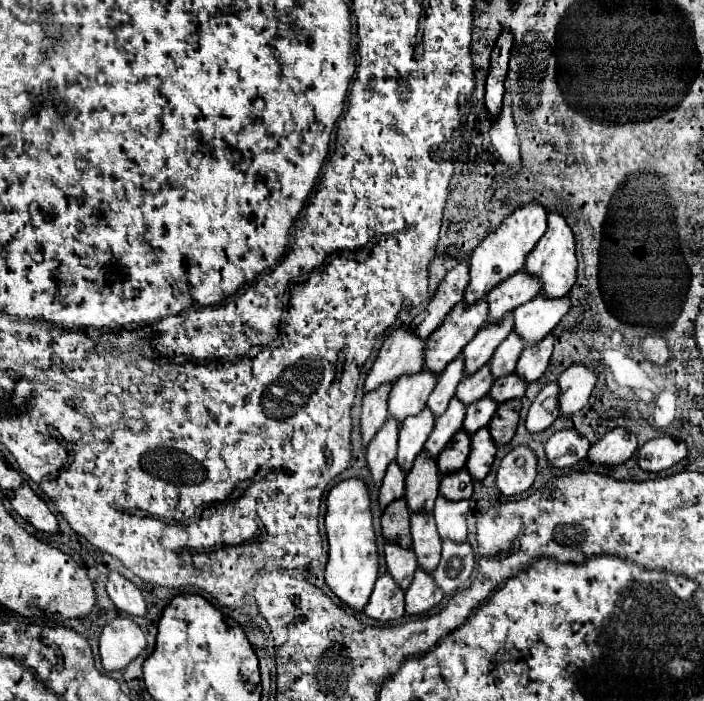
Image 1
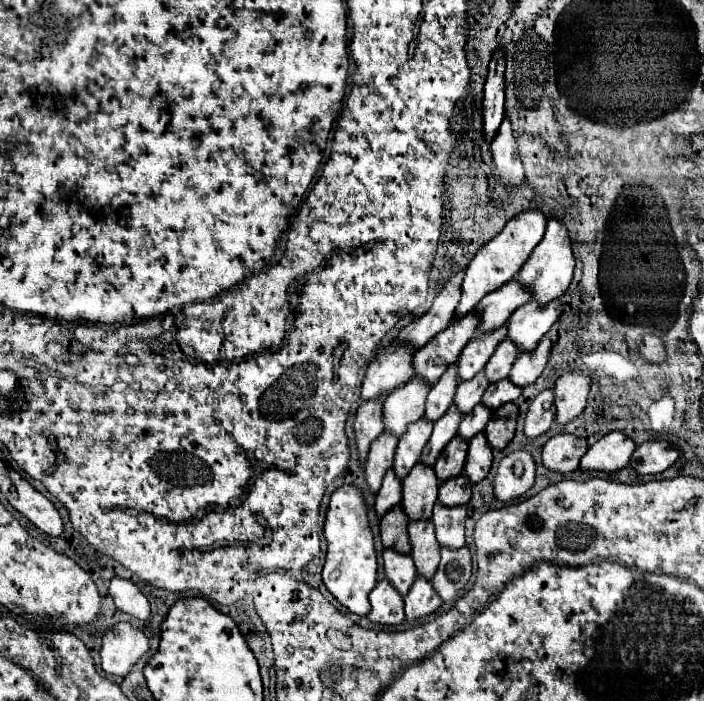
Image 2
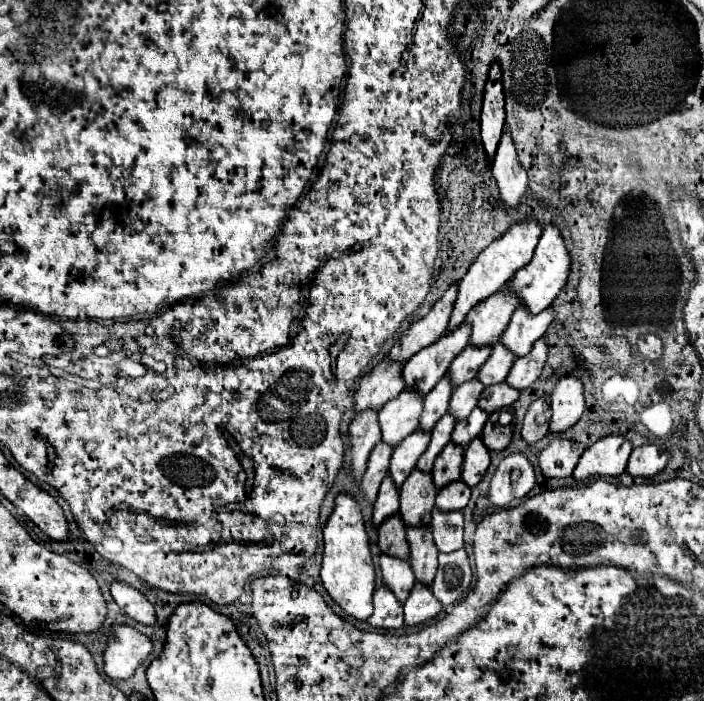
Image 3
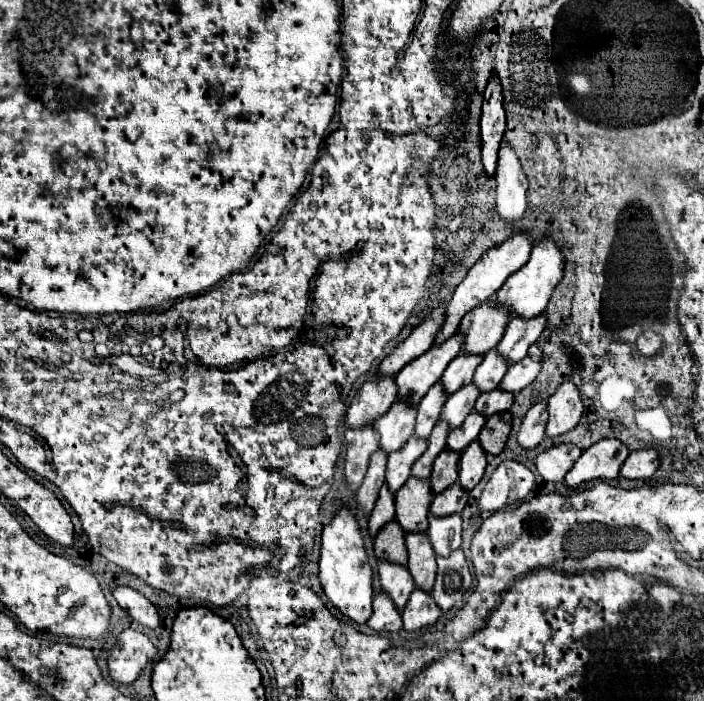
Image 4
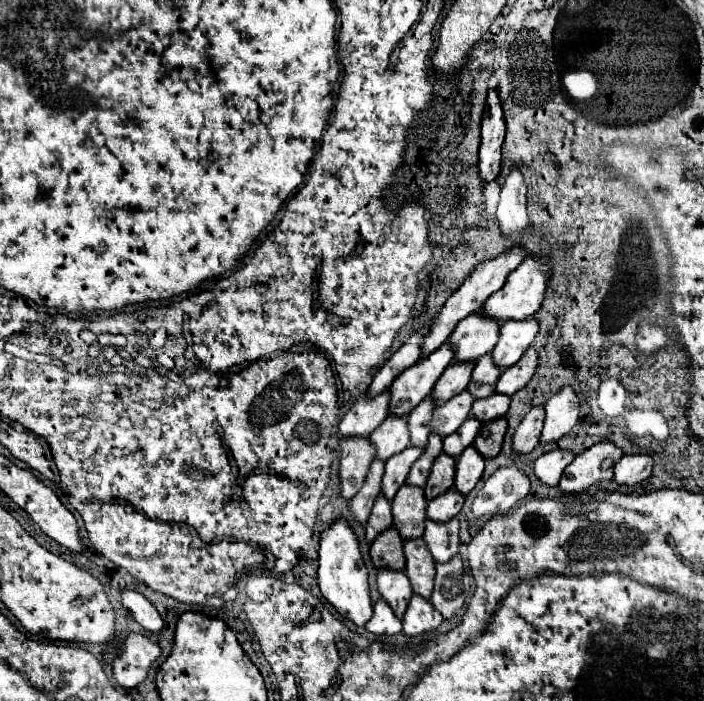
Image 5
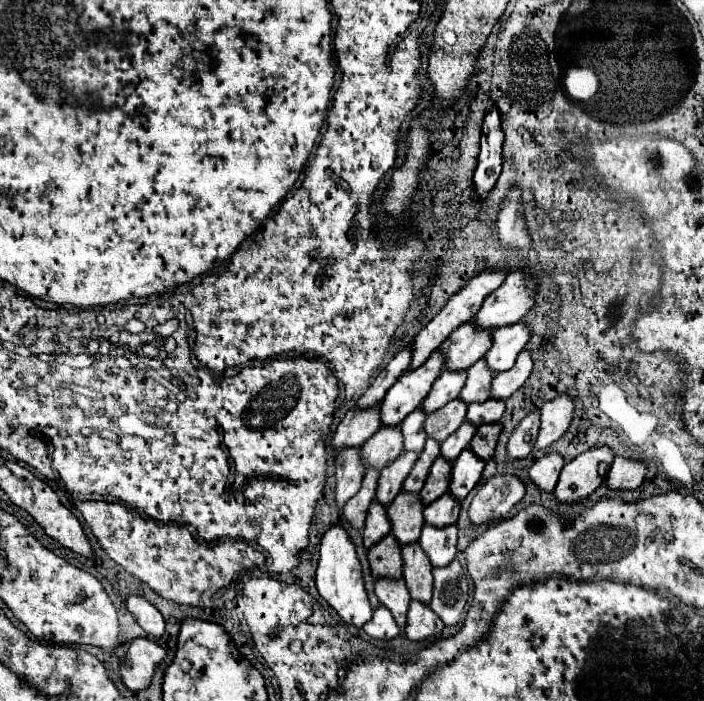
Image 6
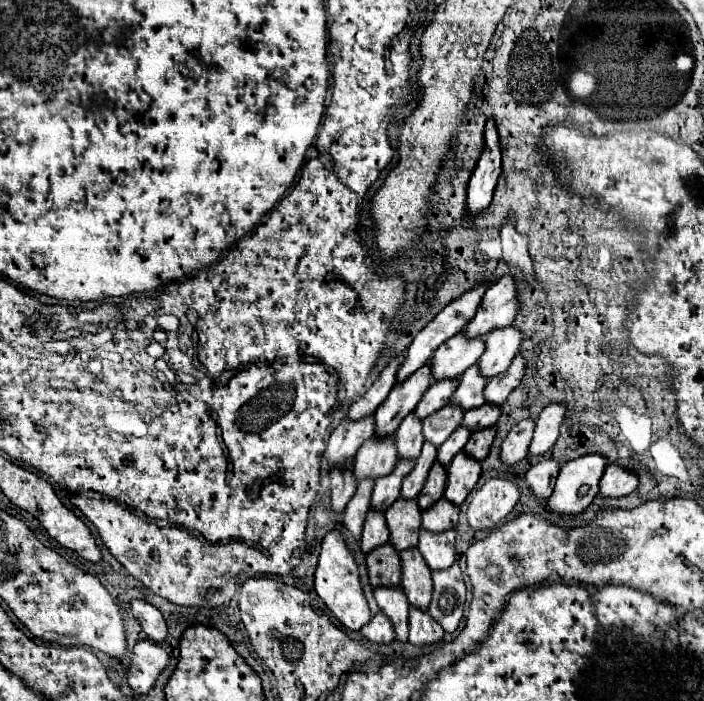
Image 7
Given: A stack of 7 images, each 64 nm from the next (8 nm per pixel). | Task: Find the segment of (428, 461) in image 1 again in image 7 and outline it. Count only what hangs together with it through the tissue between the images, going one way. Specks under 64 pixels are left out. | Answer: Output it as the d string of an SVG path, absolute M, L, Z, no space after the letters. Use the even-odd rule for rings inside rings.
M396 500L388 512L384 512L390 530L390 542L398 552L414 548L420 532L420 508L416 500Z

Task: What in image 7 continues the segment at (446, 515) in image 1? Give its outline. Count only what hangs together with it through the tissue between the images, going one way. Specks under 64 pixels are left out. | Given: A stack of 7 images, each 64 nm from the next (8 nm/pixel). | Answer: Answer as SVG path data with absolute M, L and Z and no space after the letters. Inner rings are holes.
M420 530L420 542L418 550L424 556L430 570L446 570L452 562L456 562L454 556L454 530L448 530L444 534L432 534L426 530Z

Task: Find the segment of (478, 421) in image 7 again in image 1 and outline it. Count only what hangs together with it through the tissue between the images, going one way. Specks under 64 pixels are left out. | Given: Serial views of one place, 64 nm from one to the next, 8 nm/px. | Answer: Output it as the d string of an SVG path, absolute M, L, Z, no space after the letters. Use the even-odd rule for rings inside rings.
M512 374L512 376L502 376L500 380L494 380L494 384L492 384L488 396L490 396L494 402L502 404L504 400L522 398L524 392L526 392L526 384L524 384L516 374Z

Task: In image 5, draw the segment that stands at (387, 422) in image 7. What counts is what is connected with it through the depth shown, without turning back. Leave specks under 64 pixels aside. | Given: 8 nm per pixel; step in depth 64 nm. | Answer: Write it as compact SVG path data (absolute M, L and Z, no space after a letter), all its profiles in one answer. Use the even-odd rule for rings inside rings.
M444 344L424 360L404 370L390 386L390 416L404 416L412 412L434 388L444 368L452 362L452 352Z

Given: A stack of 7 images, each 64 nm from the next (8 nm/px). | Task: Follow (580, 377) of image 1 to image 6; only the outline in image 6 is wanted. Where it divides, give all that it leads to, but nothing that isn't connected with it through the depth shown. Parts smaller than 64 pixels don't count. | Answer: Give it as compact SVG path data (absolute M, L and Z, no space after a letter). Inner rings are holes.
M558 394L554 400L546 402L540 410L540 430L534 442L534 450L546 450L556 442L570 426L574 416L574 404L568 394Z

